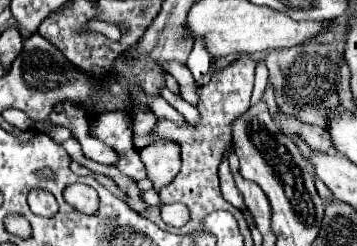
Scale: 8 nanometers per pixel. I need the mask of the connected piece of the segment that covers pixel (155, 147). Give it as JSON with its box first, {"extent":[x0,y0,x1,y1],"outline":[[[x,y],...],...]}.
{"extent":[141,141,179,191],"outline":[[[155,141],[141,151],[141,161],[147,167],[149,179],[153,179],[155,191],[159,191],[179,173],[179,145],[175,141]]]}

